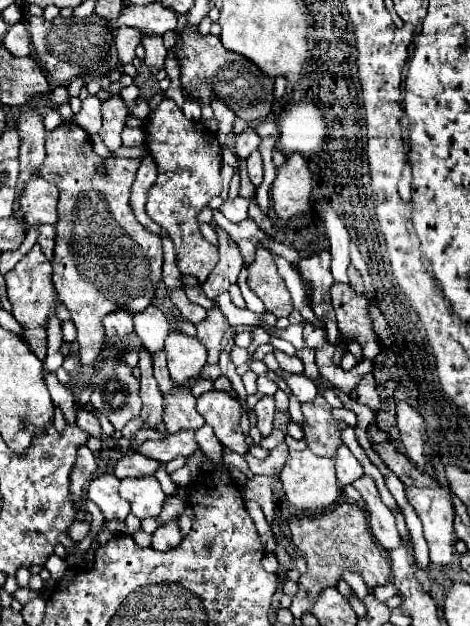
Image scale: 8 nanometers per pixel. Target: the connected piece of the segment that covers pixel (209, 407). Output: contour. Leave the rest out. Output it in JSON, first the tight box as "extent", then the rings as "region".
{"extent":[197,391,247,455],"region":[[[207,391],[197,397],[197,411],[205,417],[207,425],[213,427],[217,439],[231,451],[243,455],[247,451],[245,437],[239,427],[241,405],[221,391]]]}

